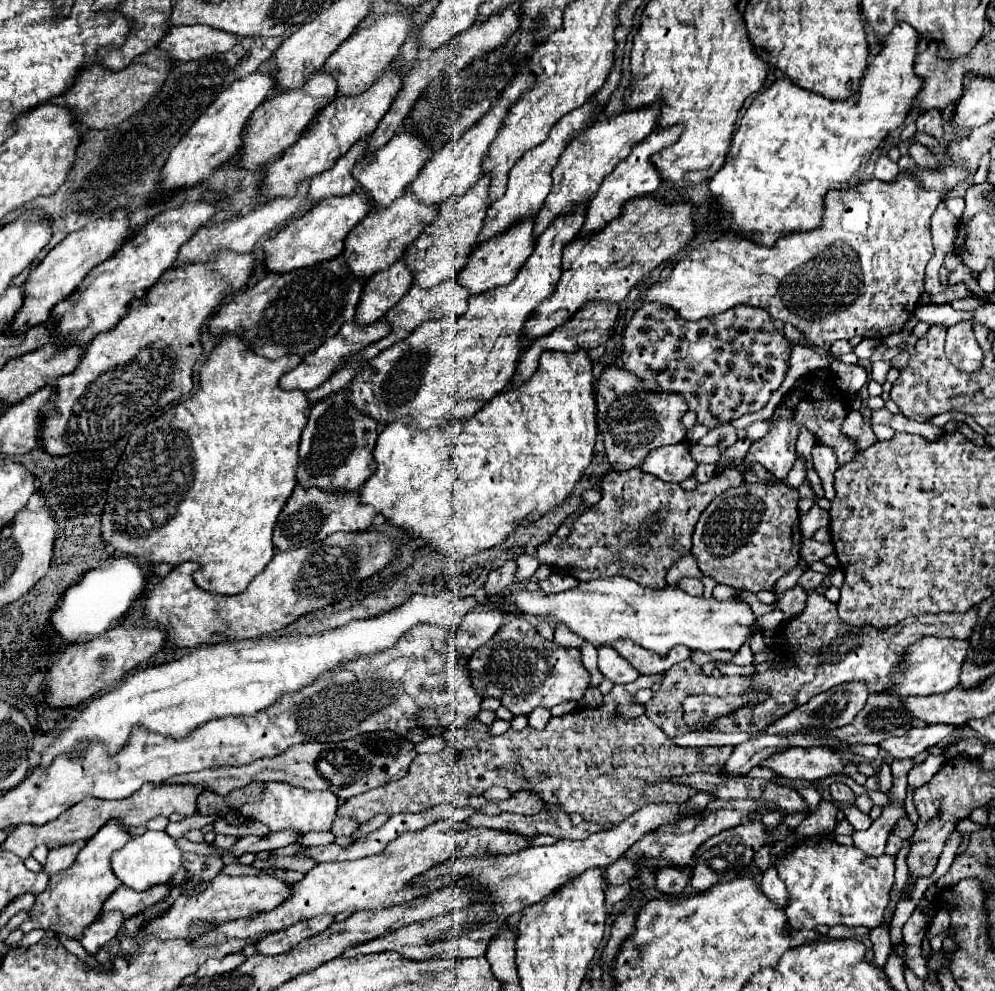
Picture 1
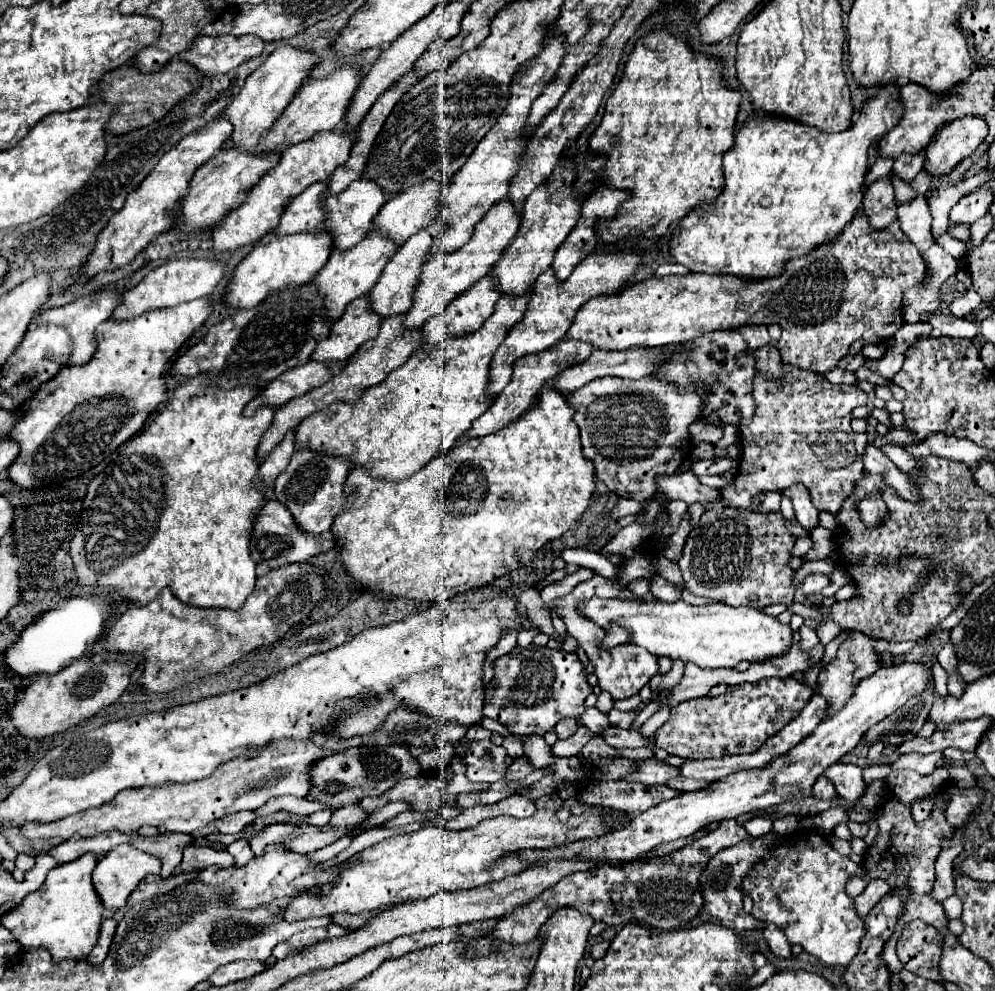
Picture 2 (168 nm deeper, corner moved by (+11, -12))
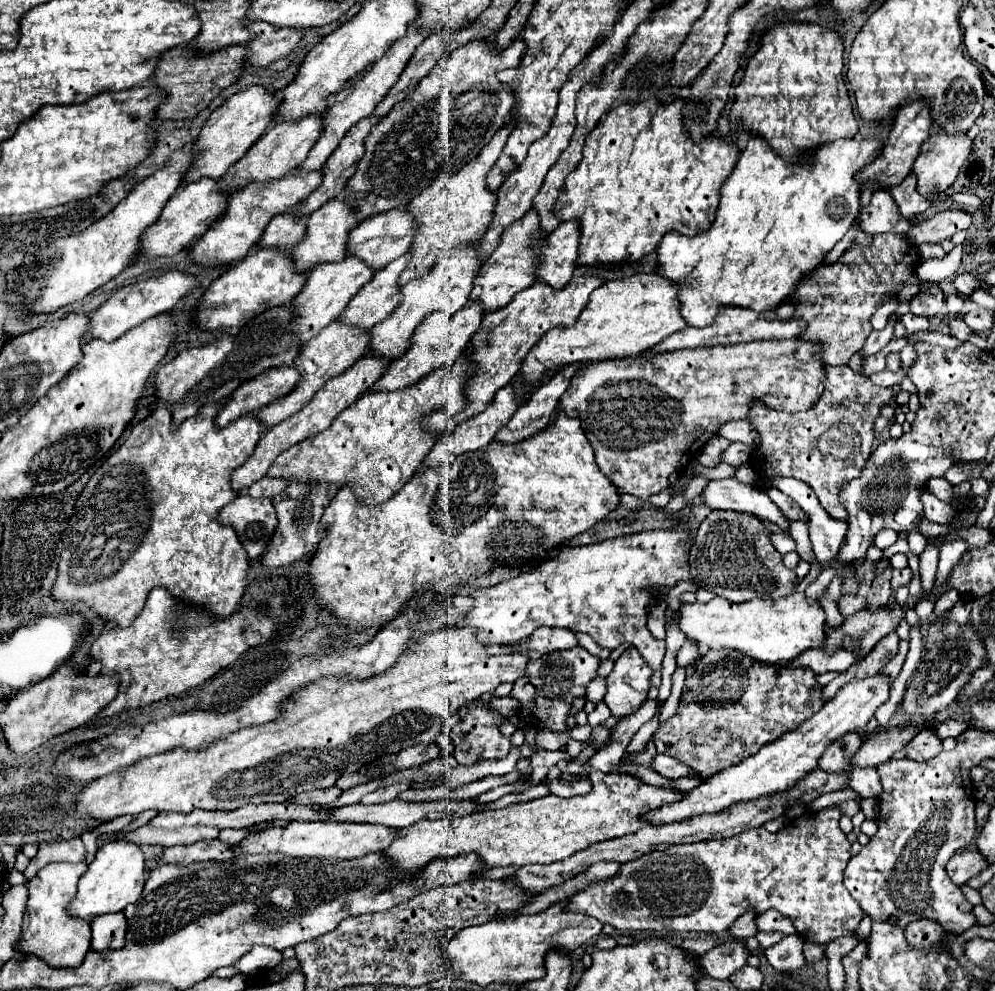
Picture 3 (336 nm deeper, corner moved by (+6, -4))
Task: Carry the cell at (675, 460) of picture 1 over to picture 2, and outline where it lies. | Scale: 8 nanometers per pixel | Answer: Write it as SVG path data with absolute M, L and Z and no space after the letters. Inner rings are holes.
M678 471L672 475L660 475L656 479L656 493L664 495L666 499L682 499L690 503L702 503L710 507L720 499L718 489L710 489L702 485L690 471Z

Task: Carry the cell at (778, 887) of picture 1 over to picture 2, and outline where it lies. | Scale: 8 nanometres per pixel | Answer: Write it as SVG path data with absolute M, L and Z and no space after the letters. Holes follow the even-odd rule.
M770 921L764 923L764 937L776 955L790 957L790 943L786 941L784 933L780 933L780 929L774 923L770 923Z

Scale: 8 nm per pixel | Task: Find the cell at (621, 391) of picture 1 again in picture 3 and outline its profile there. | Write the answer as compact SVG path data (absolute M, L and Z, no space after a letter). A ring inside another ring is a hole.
M799 337L793 339L767 339L767 341L751 341L751 343L735 343L735 345L717 345L717 347L697 347L697 349L679 349L679 351L669 351L669 353L645 353L641 357L625 357L621 361L599 361L599 363L589 363L577 369L577 373L571 379L569 389L563 393L561 401L559 401L559 411L567 413L569 417L577 417L581 421L581 429L587 435L589 443L595 449L595 461L599 465L599 469L609 477L609 481L613 485L617 485L619 489L623 489L621 493L629 493L635 495L639 499L649 499L651 495L663 491L669 487L669 475L673 473L681 473L699 453L699 449L703 449L703 445L717 435L719 427L727 421L737 421L737 419L745 419L751 405L755 401L763 403L769 409L775 411L787 411L787 413L795 413L795 411L809 411L821 397L821 393L825 391L825 363L821 361L821 345L813 345L811 341L803 341Z

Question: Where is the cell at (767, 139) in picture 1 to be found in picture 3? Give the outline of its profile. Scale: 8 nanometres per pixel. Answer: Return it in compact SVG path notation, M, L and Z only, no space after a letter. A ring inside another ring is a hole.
M751 137L733 173L721 187L721 203L713 225L697 237L667 233L657 247L655 273L689 289L689 293L679 293L681 317L687 327L709 327L719 309L727 305L747 307L757 313L783 305L789 299L789 293L797 289L799 281L823 263L825 255L843 239L857 219L859 197L855 173L873 161L879 149L879 139L837 139L815 149L811 159L789 163L781 159L765 139Z

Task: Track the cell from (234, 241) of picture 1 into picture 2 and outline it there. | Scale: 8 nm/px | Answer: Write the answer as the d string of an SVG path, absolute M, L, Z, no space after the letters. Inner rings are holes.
M170 259L158 269L150 271L136 287L128 289L124 293L124 301L116 307L114 319L124 319L124 317L134 317L140 315L148 309L158 309L158 307L172 307L184 301L192 301L204 295L210 295L218 281L224 277L224 263L216 259Z

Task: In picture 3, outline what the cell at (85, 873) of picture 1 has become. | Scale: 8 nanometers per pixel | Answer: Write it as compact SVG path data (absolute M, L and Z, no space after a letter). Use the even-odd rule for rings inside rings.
M49 863L27 883L29 901L17 949L37 955L47 961L47 965L57 969L79 967L83 963L85 953L91 949L91 927L89 921L67 917L65 905L69 905L69 901L77 893L77 881L85 873L85 869L85 863Z

